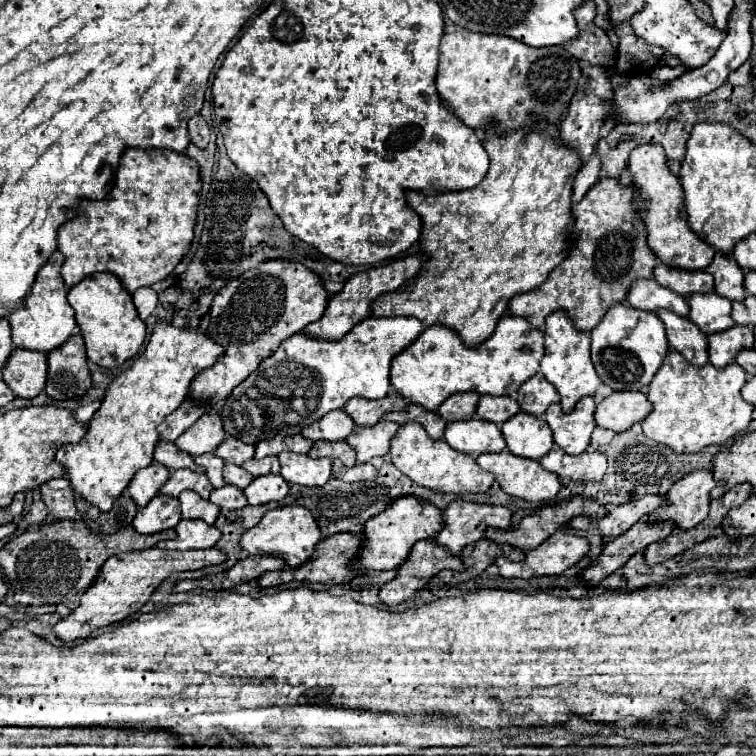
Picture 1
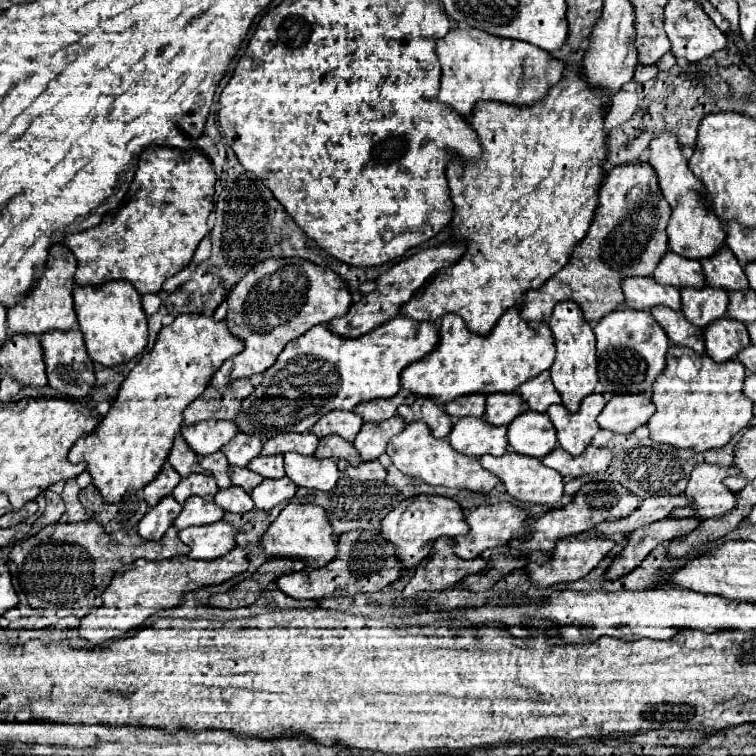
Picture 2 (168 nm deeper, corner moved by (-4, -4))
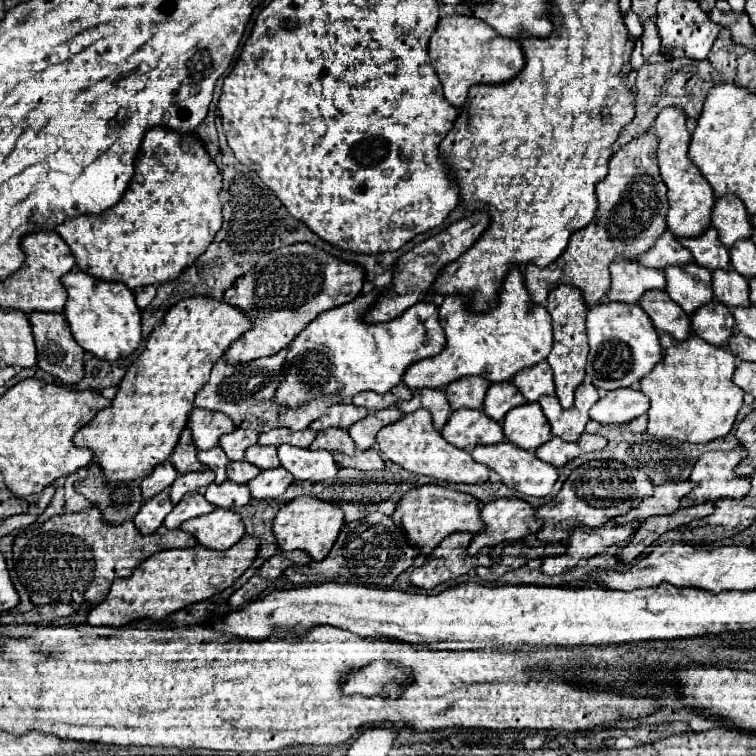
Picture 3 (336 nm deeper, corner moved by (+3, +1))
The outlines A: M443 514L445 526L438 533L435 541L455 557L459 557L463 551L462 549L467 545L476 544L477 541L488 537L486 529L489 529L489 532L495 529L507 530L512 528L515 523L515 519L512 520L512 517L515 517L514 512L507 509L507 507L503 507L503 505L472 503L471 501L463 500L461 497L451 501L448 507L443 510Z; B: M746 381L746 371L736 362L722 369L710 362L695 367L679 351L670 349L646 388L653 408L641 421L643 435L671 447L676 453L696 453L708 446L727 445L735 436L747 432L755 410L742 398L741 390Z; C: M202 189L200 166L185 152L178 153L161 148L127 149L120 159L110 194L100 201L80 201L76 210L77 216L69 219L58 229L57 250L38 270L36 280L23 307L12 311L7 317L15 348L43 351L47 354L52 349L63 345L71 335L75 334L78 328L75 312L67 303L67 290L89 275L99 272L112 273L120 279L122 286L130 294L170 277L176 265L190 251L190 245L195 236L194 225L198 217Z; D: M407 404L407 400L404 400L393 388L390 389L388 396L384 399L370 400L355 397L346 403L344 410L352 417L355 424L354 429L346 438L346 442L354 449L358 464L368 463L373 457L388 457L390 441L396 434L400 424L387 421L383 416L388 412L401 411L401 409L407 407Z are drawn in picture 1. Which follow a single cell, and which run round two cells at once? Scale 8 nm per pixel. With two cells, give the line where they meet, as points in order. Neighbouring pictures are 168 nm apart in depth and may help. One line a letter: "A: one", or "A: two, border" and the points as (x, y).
A: one
B: one
C: two, border (57, 250), (63, 255), (60, 274), (67, 289)
D: two, border (382, 418), (371, 425), (355, 425)

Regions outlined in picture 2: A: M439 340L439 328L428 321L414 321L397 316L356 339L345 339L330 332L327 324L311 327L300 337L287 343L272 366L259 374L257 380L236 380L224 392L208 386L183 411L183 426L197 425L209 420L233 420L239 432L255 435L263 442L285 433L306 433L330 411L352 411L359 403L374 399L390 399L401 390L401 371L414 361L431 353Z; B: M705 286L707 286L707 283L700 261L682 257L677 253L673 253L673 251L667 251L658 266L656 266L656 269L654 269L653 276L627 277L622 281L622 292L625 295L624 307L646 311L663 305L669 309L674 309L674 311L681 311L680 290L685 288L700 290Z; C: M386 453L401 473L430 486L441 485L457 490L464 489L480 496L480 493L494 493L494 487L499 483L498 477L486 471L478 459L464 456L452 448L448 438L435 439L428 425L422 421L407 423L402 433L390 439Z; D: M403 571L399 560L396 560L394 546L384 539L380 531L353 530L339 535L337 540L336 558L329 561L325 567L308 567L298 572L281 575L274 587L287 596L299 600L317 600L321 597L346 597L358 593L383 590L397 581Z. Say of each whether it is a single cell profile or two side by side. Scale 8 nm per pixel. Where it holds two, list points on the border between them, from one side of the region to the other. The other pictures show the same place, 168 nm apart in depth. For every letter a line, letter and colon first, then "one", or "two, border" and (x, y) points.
A: two, border (255, 383), (251, 393), (240, 403), (234, 419)
B: two, border (653, 276), (657, 282), (674, 286), (679, 290)
C: one
D: one

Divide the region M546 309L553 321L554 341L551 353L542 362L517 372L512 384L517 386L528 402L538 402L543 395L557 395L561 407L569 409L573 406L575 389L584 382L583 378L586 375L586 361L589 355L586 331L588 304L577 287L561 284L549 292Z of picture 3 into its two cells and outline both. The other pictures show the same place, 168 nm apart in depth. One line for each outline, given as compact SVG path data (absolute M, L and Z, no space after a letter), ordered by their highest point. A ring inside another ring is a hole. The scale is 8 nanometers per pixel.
M561 284L549 292L546 309L551 314L554 335L552 350L546 360L553 371L557 399L562 408L569 409L573 406L575 389L584 382L583 378L586 375L586 361L589 355L586 331L588 304L577 287Z
M546 359L517 372L512 384L531 403L538 402L543 395L556 395L553 371Z

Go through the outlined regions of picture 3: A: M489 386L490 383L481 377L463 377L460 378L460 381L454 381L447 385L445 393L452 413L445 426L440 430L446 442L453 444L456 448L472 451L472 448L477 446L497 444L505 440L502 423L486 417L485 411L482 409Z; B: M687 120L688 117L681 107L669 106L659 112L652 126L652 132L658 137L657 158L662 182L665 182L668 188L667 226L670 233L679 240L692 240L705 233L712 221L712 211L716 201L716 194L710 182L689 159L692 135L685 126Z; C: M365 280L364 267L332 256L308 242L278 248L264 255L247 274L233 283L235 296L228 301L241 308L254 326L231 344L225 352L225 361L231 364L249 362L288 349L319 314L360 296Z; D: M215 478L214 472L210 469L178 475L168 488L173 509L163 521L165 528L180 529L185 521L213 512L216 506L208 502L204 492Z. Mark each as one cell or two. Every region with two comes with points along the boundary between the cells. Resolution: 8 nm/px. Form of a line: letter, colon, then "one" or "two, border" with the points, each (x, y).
A: two, border (481, 409), (461, 407), (452, 411)
B: one
C: one
D: two, border (203, 495), (197, 492), (187, 492), (173, 505)

